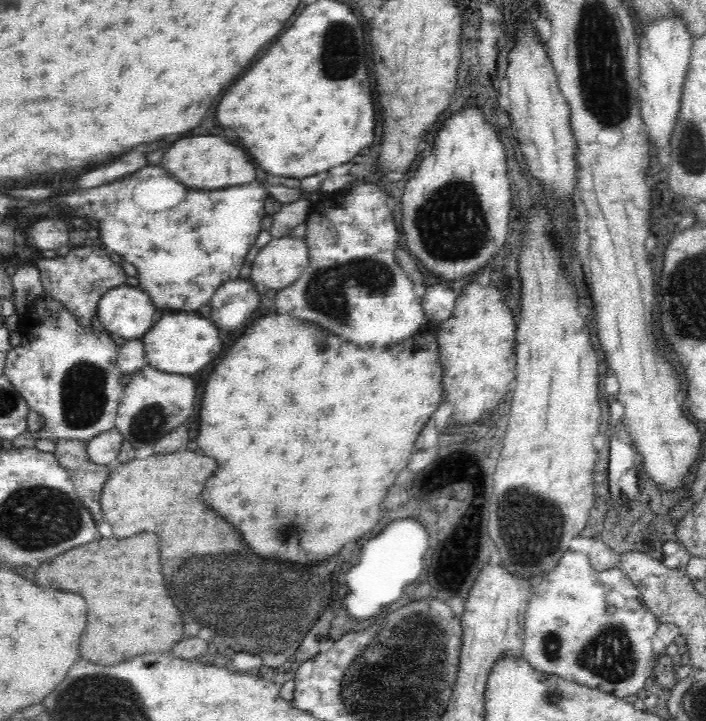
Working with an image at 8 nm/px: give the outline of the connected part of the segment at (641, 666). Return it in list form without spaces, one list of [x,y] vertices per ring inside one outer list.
[[[567,550],[558,564],[542,579],[540,584],[533,591],[532,596],[529,598],[527,609],[524,616],[524,645],[523,645],[523,658],[528,660],[528,665],[532,669],[546,673],[548,675],[556,675],[560,678],[567,679],[582,686],[588,686],[614,694],[616,698],[627,700],[634,699],[638,690],[644,688],[644,683],[648,678],[648,668],[651,658],[653,656],[653,637],[657,631],[659,622],[656,617],[647,609],[641,597],[641,591],[636,588],[630,580],[618,567],[614,566],[610,570],[598,571],[591,567],[589,562],[589,555],[581,551]]]

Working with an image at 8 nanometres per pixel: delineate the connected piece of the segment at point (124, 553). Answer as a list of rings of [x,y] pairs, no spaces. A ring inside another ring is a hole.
[[[144,532],[134,534],[126,540],[110,538],[78,546],[74,550],[68,550],[66,554],[52,558],[48,564],[42,564],[42,568],[38,567],[38,574],[35,576],[38,586],[56,586],[58,590],[72,590],[74,594],[80,594],[88,604],[88,628],[82,634],[80,642],[82,658],[88,658],[90,662],[104,662],[104,666],[112,666],[112,662],[120,662],[120,658],[132,658],[132,654],[148,654],[152,650],[170,652],[174,644],[180,642],[184,634],[184,622],[180,618],[178,608],[158,606],[174,604],[164,586],[158,550],[158,538],[154,534]],[[118,562],[124,564],[124,572],[122,566],[118,568]]]

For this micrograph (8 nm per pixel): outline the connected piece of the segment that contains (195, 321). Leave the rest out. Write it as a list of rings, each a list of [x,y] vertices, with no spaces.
[[[186,312],[162,316],[144,334],[142,342],[147,364],[168,374],[194,374],[200,368],[204,368],[210,360],[214,360],[222,350],[218,327],[206,318],[200,318],[196,314],[186,314]]]

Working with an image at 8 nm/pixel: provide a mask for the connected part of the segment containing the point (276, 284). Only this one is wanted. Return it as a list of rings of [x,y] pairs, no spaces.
[[[286,236],[272,239],[259,250],[256,258],[251,263],[251,279],[261,289],[276,290],[290,286],[308,268],[309,250],[304,239]]]

